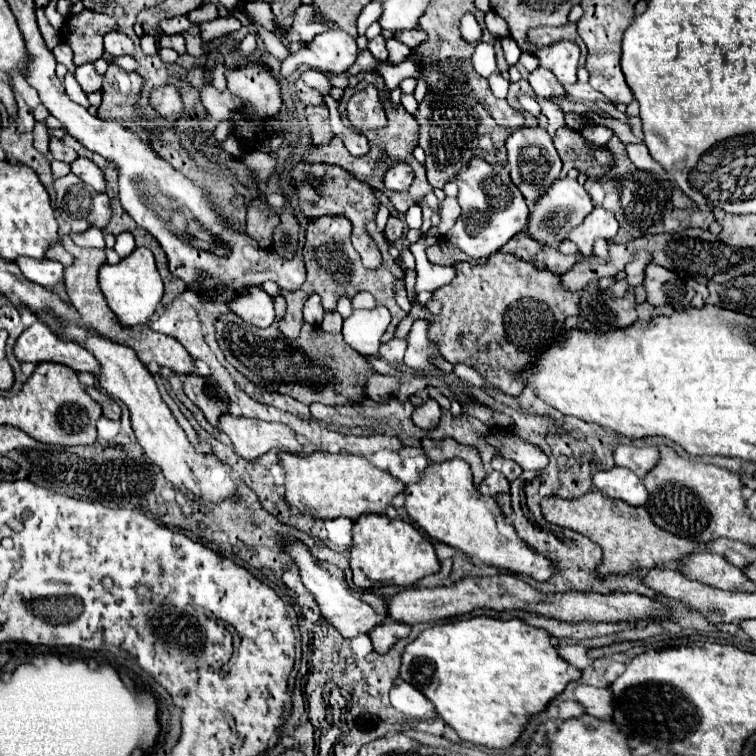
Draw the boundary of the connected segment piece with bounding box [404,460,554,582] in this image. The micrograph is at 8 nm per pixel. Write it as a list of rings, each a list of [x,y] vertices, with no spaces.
[[[464,460],[430,462],[422,470],[420,480],[406,484],[406,512],[408,516],[430,536],[452,548],[462,550],[466,556],[476,556],[482,564],[496,566],[500,570],[524,572],[540,582],[554,574],[554,564],[520,540],[514,528],[500,514],[496,500],[490,496],[480,496],[472,484],[472,472]]]

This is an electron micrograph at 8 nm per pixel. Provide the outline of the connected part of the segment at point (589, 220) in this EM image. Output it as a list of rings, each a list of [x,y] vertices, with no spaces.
[[[594,208],[586,216],[586,220],[568,234],[568,240],[572,240],[584,256],[588,256],[588,254],[592,254],[592,244],[596,238],[612,240],[616,236],[616,232],[618,232],[618,222],[612,216],[612,212],[608,212],[604,208]]]

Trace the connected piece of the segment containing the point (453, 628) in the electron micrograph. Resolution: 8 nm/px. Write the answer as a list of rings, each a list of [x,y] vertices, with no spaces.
[[[474,616],[446,622],[424,630],[406,646],[402,654],[400,678],[416,686],[428,700],[432,700],[440,718],[450,724],[462,740],[486,748],[508,748],[516,744],[532,716],[546,710],[552,698],[562,694],[570,682],[580,680],[582,676],[578,668],[560,658],[550,638],[552,636],[546,630],[528,626],[518,618],[498,620]]]

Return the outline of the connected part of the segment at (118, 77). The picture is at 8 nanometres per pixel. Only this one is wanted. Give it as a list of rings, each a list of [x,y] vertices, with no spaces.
[[[108,66],[102,86],[102,104],[98,108],[100,118],[138,122],[134,112],[134,102],[142,88],[142,78],[136,72],[124,72],[118,66]]]

